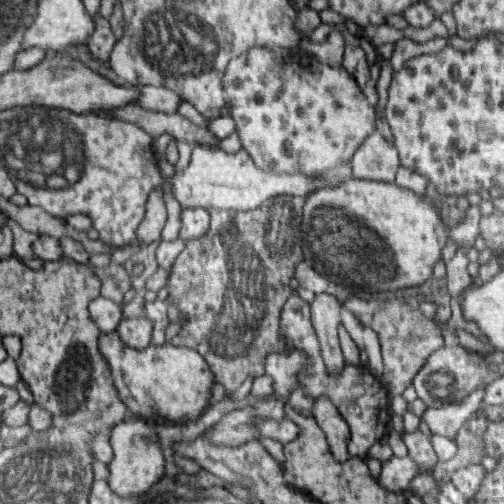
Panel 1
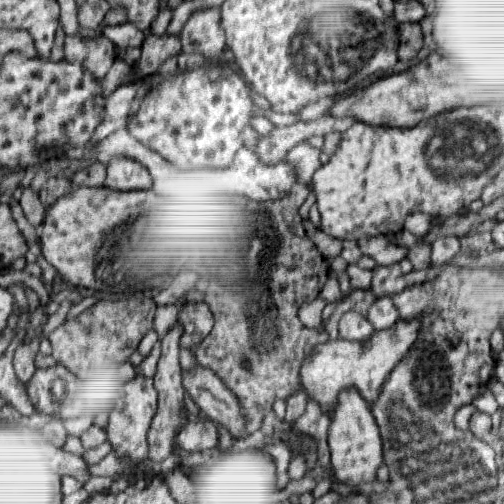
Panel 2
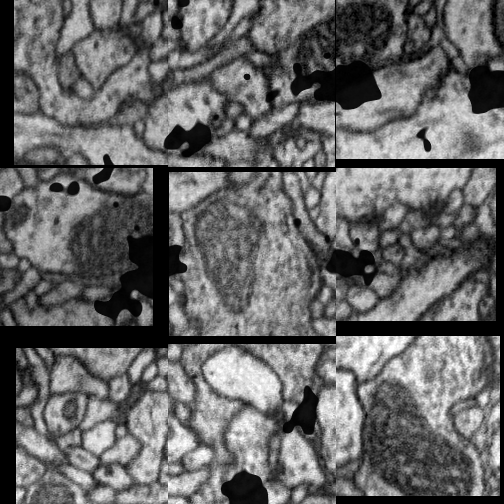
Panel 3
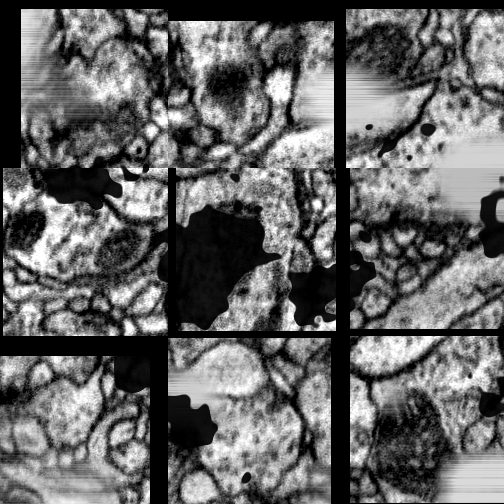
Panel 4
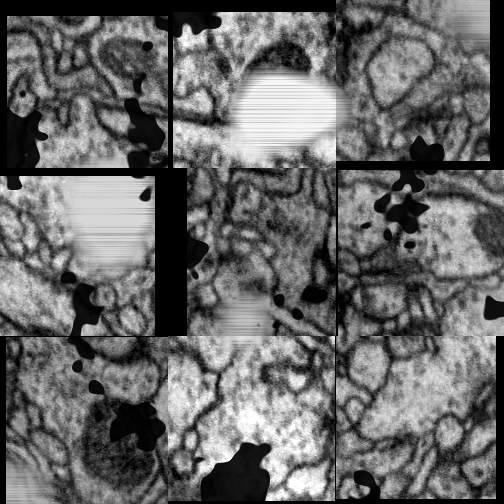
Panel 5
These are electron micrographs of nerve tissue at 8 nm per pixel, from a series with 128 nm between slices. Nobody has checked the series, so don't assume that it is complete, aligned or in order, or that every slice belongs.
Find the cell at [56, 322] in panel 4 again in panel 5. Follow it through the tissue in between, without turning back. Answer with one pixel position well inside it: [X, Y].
[406, 338]

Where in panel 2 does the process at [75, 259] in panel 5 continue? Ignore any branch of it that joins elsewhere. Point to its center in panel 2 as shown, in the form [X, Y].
[444, 250]

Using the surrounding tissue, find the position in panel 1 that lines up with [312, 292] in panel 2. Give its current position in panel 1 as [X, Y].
[191, 292]

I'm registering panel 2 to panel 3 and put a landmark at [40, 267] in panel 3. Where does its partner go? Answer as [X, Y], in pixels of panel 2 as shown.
[55, 278]

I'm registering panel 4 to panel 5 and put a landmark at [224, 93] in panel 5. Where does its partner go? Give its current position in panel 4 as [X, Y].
[281, 101]

